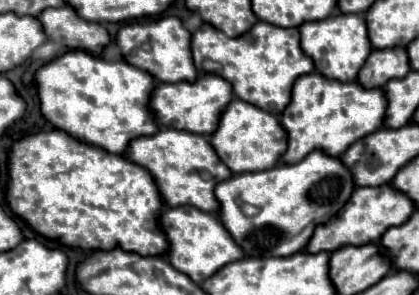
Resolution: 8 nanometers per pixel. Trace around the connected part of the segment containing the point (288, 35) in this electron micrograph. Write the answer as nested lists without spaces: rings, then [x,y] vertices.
[[[257,21],[247,33],[239,37],[227,37],[217,27],[205,23],[191,37],[191,53],[198,71],[203,69],[205,72],[212,72],[208,69],[208,59],[221,63],[221,77],[231,83],[233,93],[239,99],[273,115],[279,115],[289,103],[293,81],[299,75],[307,75],[313,71],[313,61],[299,47],[299,31],[283,29],[265,21]]]

